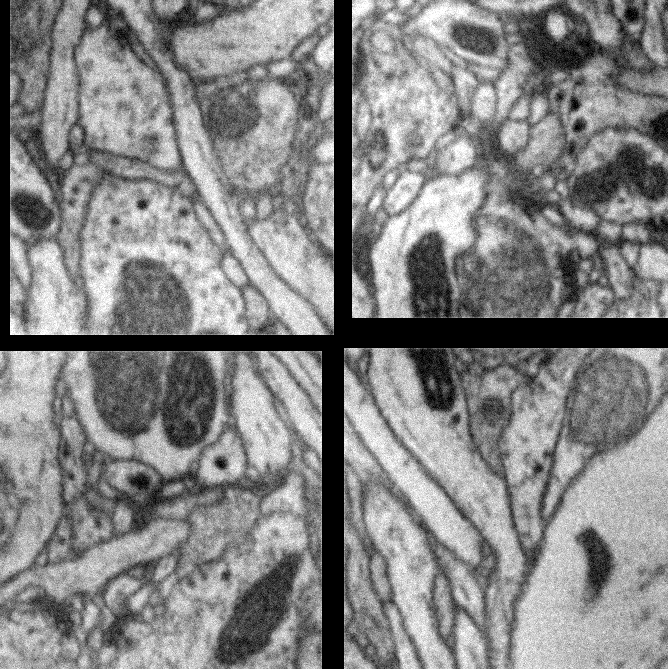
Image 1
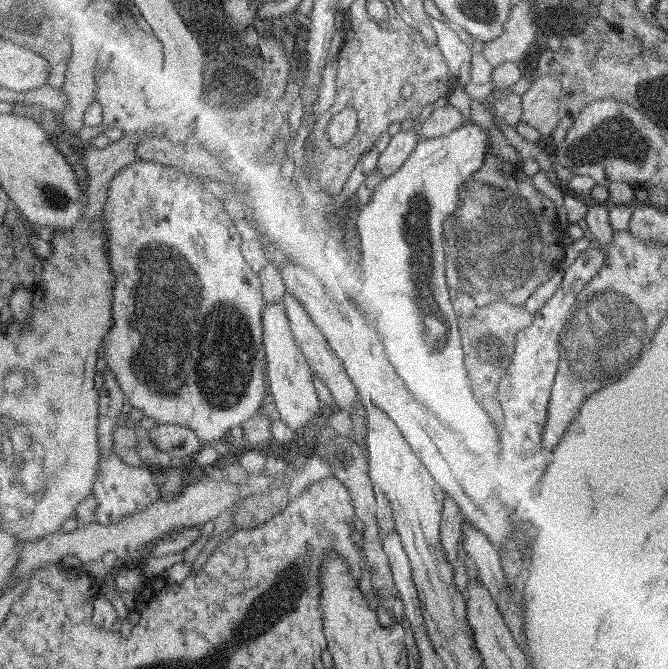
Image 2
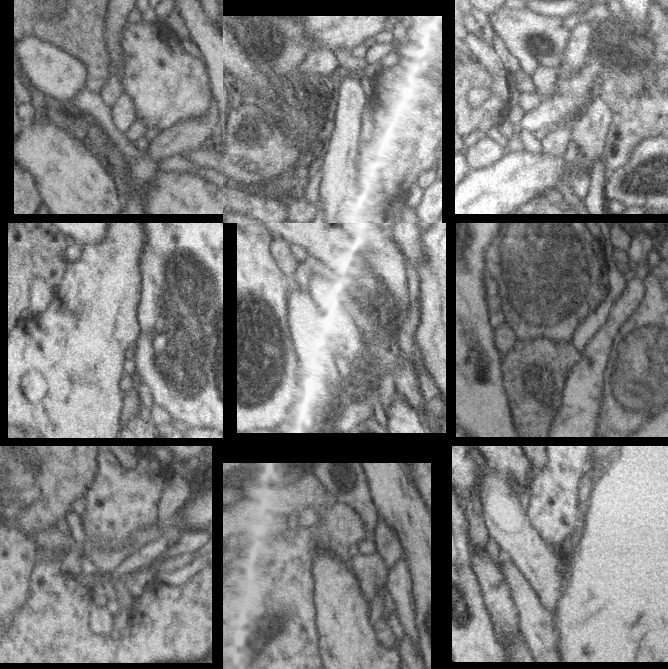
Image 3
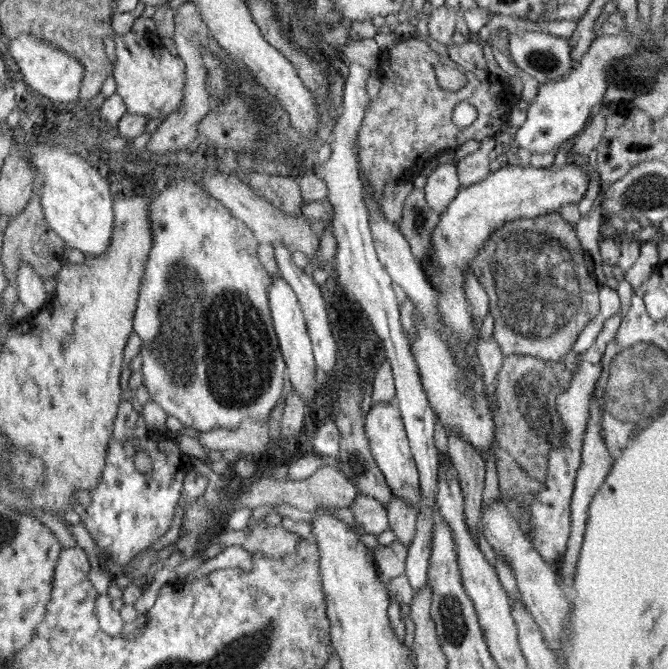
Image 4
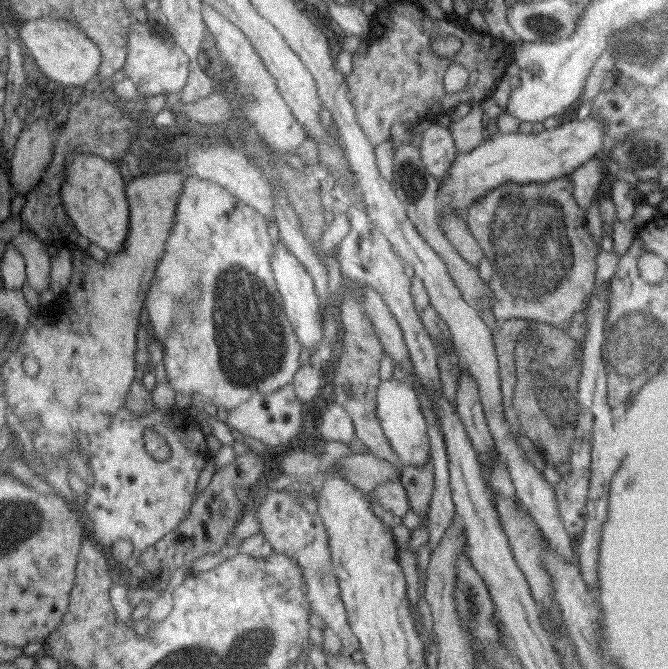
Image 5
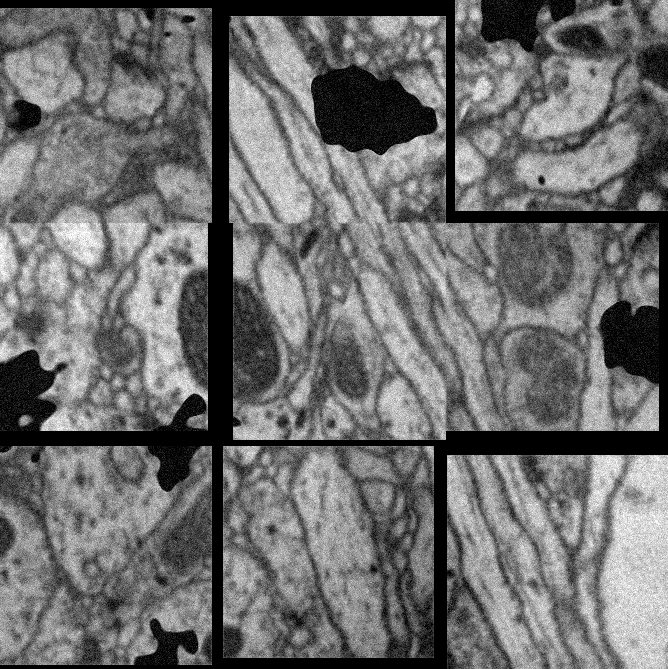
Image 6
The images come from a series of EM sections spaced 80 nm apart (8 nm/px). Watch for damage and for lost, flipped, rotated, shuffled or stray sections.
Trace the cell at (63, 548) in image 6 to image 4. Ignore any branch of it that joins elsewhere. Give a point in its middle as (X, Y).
(129, 511)

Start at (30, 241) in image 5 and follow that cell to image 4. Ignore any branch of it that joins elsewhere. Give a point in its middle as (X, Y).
(32, 292)

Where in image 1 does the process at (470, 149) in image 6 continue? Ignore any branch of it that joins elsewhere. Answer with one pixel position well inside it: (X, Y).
(399, 196)

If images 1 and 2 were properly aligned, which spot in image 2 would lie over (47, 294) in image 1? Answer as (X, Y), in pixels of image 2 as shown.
(60, 275)

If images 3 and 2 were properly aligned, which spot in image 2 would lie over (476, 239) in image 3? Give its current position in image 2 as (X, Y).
(431, 208)

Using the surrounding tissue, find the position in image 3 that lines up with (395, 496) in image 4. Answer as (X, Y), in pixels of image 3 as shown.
(382, 506)

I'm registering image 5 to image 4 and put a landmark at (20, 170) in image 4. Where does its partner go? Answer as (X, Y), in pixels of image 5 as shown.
(29, 159)

